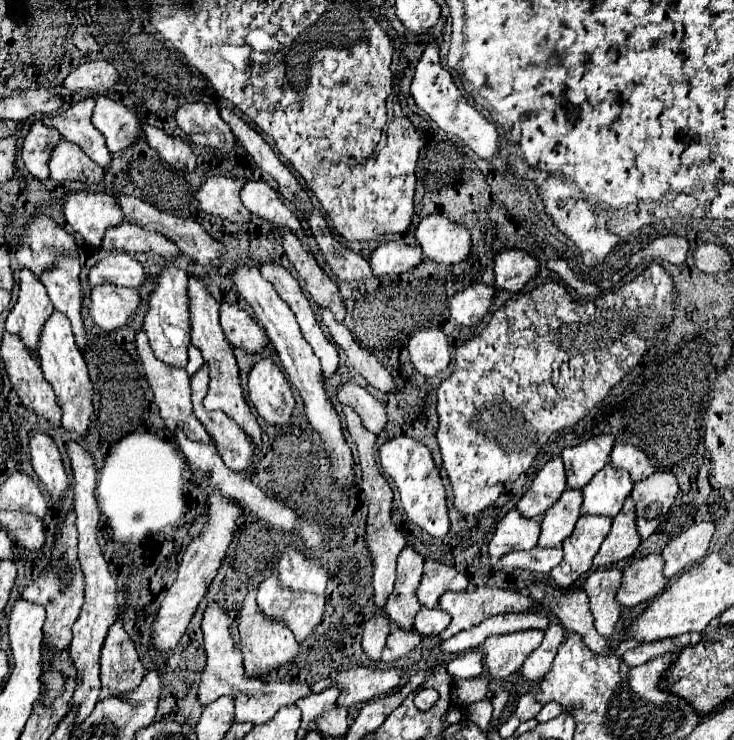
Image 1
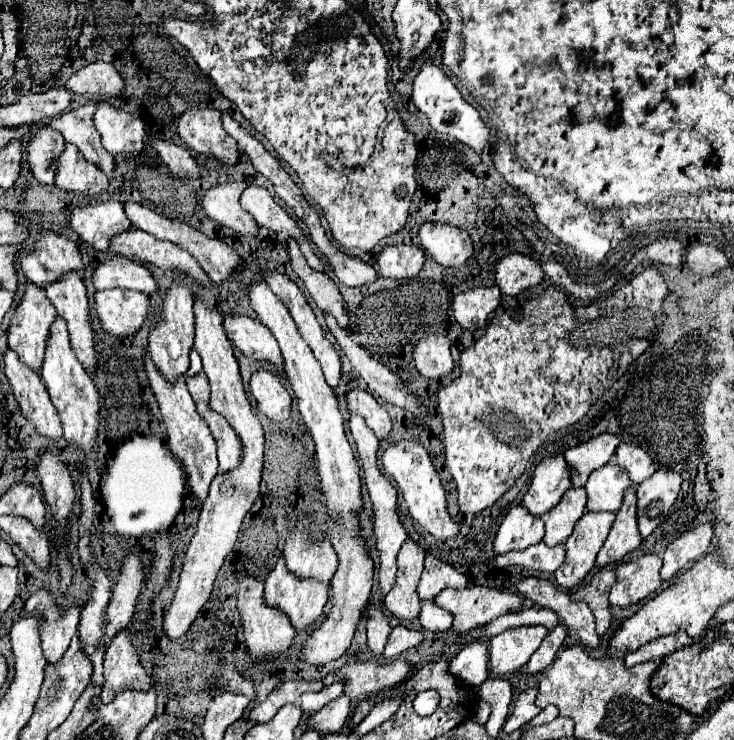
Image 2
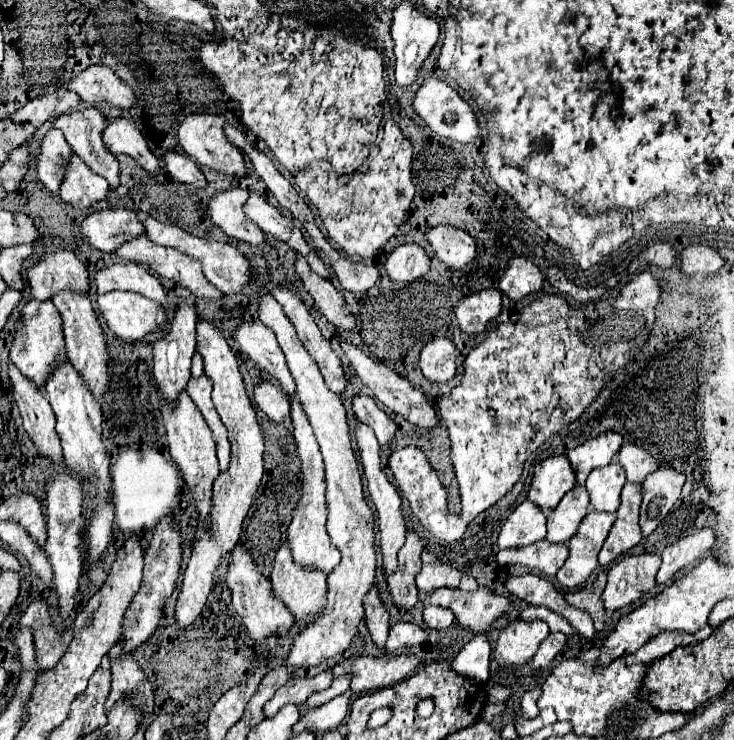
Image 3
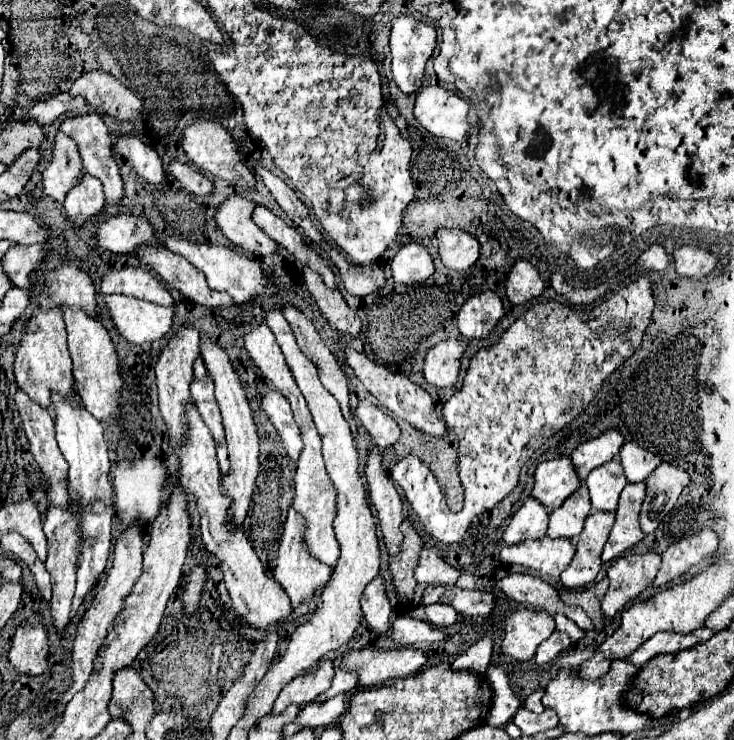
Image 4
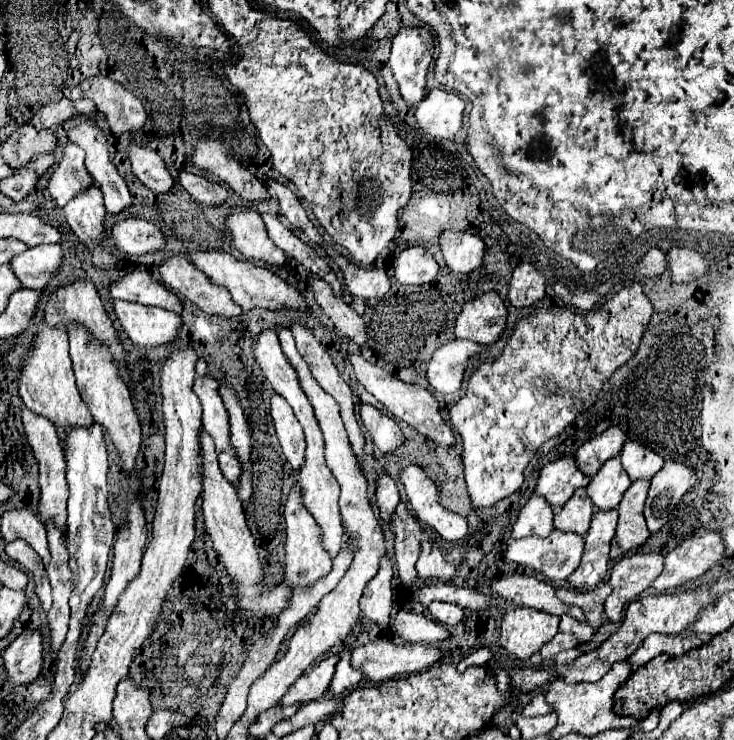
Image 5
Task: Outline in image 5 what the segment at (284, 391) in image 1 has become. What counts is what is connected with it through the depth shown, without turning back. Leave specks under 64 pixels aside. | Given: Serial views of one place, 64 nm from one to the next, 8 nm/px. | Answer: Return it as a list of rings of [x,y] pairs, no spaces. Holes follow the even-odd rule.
[[[278,394],[272,396],[270,416],[276,424],[276,434],[278,434],[282,450],[284,450],[284,456],[290,462],[290,466],[294,468],[294,472],[298,474],[300,466],[304,464],[304,450],[306,450],[302,426],[296,420],[290,404]]]

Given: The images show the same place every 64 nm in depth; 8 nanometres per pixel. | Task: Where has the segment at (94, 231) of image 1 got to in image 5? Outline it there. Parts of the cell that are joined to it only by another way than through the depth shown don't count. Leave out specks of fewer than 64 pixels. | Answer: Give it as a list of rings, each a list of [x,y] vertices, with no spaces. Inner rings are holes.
[[[128,218],[116,224],[112,228],[112,238],[118,250],[122,250],[128,256],[144,256],[144,254],[162,252],[166,244],[160,228],[140,218]]]

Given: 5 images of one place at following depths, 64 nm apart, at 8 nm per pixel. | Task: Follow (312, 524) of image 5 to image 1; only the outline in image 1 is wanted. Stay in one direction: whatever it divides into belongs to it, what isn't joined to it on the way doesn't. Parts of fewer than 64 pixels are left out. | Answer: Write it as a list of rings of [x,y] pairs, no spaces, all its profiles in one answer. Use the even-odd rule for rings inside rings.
[[[274,570],[258,586],[258,604],[266,616],[284,620],[292,628],[296,640],[304,642],[322,620],[326,594],[294,592],[284,588],[278,582],[278,570]]]

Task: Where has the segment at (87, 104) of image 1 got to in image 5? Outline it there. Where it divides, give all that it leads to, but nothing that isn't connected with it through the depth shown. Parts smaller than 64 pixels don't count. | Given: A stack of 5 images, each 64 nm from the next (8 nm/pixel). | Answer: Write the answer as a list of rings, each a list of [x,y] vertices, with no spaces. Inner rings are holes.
[[[82,122],[68,134],[68,140],[86,152],[86,170],[100,184],[106,212],[112,216],[126,212],[132,206],[132,194],[110,160],[104,134],[92,122]]]

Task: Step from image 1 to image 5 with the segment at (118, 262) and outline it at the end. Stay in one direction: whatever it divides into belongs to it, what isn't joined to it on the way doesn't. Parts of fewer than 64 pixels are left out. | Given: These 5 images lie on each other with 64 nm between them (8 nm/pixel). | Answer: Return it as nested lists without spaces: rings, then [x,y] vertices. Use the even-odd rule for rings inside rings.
[[[132,270],[120,282],[110,286],[110,294],[114,300],[158,306],[176,314],[182,312],[182,302],[178,300],[178,296],[172,290],[168,290],[162,282],[158,282],[148,270]]]

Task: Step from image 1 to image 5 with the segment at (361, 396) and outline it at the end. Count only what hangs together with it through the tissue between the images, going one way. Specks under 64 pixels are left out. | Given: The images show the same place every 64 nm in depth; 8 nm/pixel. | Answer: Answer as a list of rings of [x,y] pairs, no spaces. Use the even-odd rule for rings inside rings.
[[[368,404],[362,406],[360,418],[380,452],[392,454],[396,448],[400,448],[404,444],[404,434],[400,430],[398,422],[392,420],[390,416],[382,414],[378,408],[368,406]]]

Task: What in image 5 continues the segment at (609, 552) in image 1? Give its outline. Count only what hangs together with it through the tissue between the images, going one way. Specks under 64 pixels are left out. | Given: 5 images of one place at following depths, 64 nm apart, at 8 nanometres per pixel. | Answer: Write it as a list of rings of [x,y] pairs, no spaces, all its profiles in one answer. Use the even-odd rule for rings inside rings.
[[[636,480],[632,488],[624,494],[624,500],[618,506],[620,520],[616,528],[616,536],[612,540],[612,562],[620,560],[626,552],[642,546],[650,538],[650,530],[644,518],[644,502],[648,496],[650,480]]]

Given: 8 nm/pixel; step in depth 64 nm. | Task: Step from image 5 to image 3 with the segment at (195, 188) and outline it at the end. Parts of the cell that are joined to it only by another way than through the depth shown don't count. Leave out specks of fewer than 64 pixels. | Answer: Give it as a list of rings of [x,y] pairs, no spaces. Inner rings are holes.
[[[166,152],[164,154],[164,162],[166,162],[166,170],[168,174],[182,184],[190,184],[194,188],[206,188],[206,178],[200,172],[200,168],[194,164],[194,160],[190,160],[188,156],[184,156],[182,152]]]

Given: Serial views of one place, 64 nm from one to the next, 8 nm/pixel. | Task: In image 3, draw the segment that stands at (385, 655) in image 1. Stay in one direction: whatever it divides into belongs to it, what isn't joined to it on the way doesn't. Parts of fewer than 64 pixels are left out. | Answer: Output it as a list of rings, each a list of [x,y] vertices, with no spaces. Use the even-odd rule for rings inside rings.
[[[400,620],[390,628],[390,636],[386,640],[386,650],[396,652],[396,650],[412,646],[412,644],[424,644],[426,640],[428,640],[428,632],[424,628],[420,628],[418,624]]]

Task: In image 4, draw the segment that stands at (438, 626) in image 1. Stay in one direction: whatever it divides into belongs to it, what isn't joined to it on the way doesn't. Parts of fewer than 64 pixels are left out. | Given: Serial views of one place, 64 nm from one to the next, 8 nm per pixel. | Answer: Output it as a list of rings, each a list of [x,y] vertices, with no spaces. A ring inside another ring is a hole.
[[[448,604],[426,606],[426,616],[428,616],[430,624],[434,624],[438,628],[448,628],[458,620],[458,612]]]

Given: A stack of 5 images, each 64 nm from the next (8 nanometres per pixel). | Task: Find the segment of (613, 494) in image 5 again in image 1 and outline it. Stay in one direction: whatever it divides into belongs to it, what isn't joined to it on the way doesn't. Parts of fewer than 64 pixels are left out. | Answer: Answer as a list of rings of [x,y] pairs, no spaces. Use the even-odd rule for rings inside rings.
[[[606,464],[584,486],[582,508],[588,514],[604,514],[604,516],[614,518],[620,512],[626,496],[632,492],[632,488],[634,488],[634,484],[632,484],[628,472]]]

